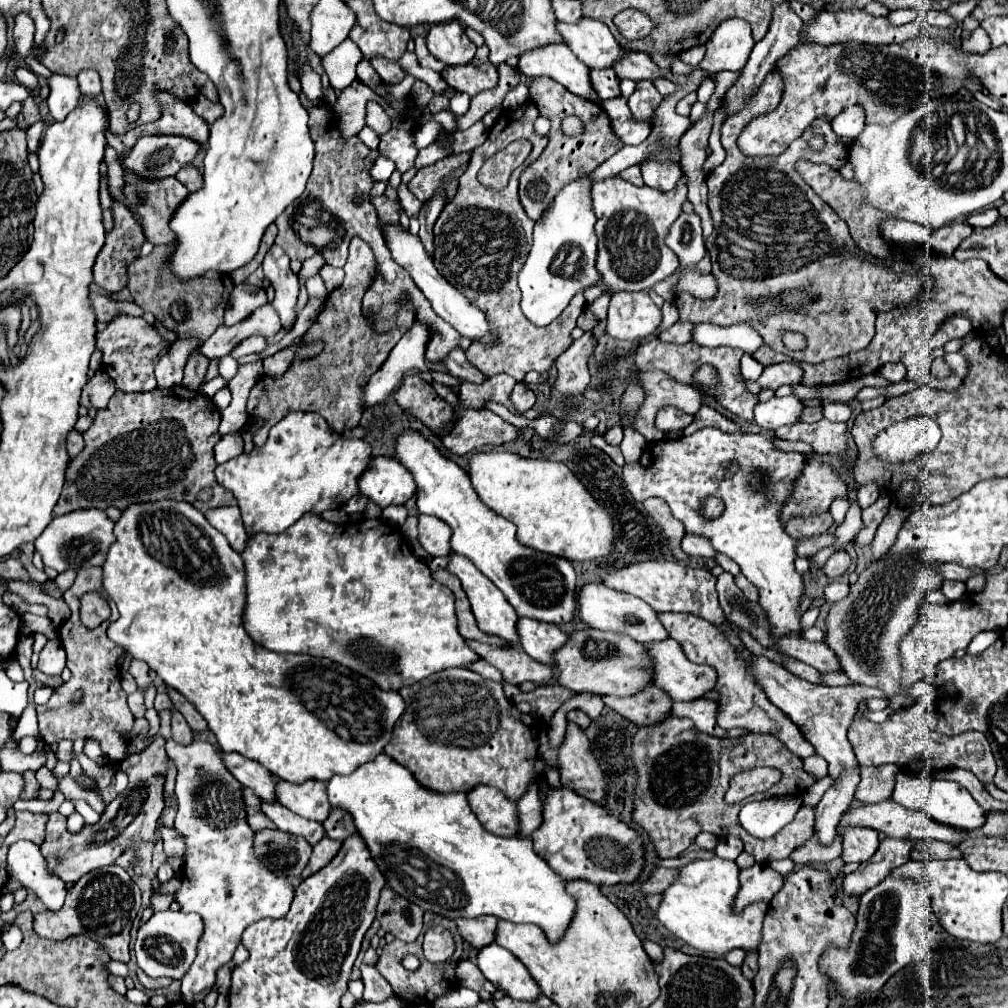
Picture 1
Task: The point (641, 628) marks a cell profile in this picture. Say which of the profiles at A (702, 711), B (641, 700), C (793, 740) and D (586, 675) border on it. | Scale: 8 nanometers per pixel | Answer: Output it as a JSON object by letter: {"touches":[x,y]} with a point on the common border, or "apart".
{"A":"apart","B":"apart","C":{"touches":[662,625]},"D":{"touches":[615,632]}}

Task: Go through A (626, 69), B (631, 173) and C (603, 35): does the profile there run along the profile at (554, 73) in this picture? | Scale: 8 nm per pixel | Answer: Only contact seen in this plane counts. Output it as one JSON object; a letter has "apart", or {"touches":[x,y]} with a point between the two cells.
{"A":"apart","B":"apart","C":{"touches":[575,54]}}

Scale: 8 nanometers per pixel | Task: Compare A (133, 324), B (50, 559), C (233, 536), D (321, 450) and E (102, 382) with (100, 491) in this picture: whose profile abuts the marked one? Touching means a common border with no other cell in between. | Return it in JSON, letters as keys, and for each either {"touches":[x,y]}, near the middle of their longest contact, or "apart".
{"A":{"touches":[135,391]},"B":{"touches":[79,509]},"C":{"touches":[219,506]},"D":{"touches":[224,486]},"E":{"touches":[108,402]}}

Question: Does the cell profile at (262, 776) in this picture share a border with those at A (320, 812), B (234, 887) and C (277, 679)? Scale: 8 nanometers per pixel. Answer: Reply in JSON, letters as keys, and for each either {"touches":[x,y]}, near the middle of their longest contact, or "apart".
{"A":{"touches":[274,789]},"B":{"touches":[228,770]},"C":{"touches":[249,758]}}

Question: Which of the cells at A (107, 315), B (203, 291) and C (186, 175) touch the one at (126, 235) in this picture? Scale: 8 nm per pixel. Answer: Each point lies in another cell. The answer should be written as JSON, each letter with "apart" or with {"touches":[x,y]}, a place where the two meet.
{"A":{"touches":[104,292]},"B":{"touches":[126,269]},"C":"apart"}

